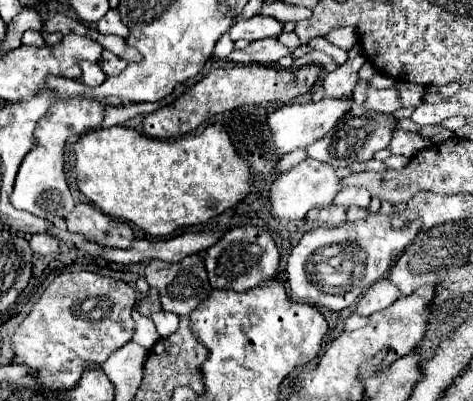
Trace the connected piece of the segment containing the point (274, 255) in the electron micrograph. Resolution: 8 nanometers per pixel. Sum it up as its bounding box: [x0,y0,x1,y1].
[205,227,279,291]

